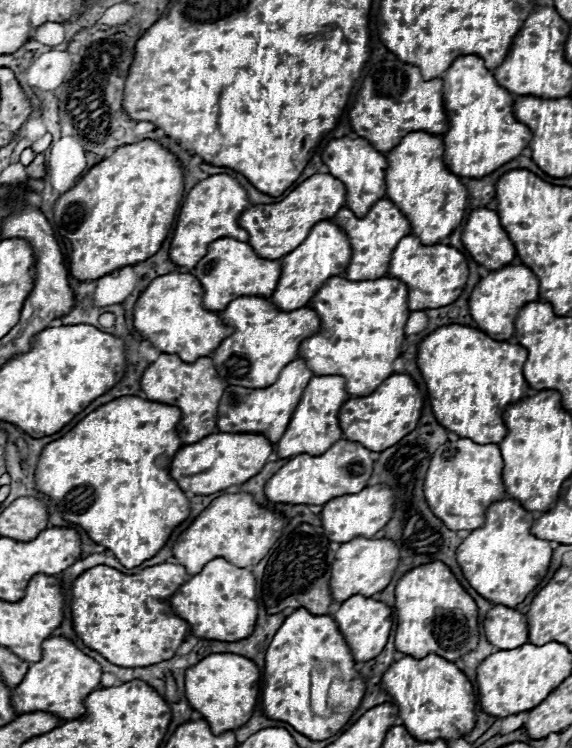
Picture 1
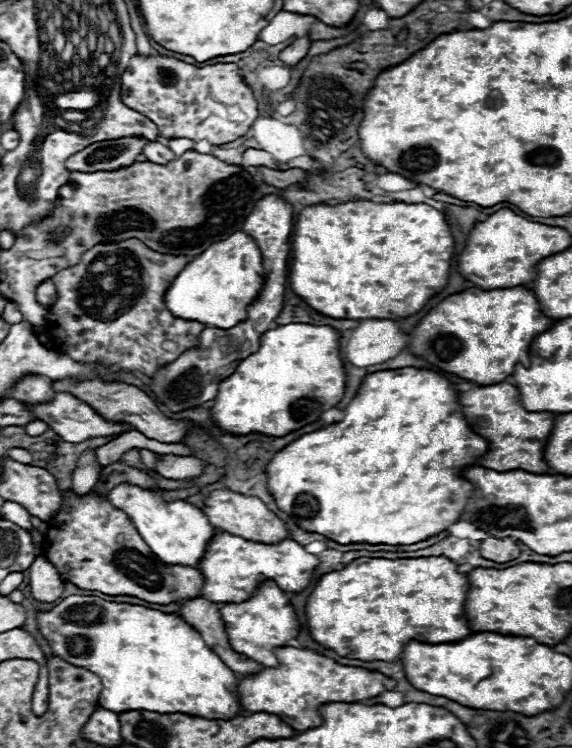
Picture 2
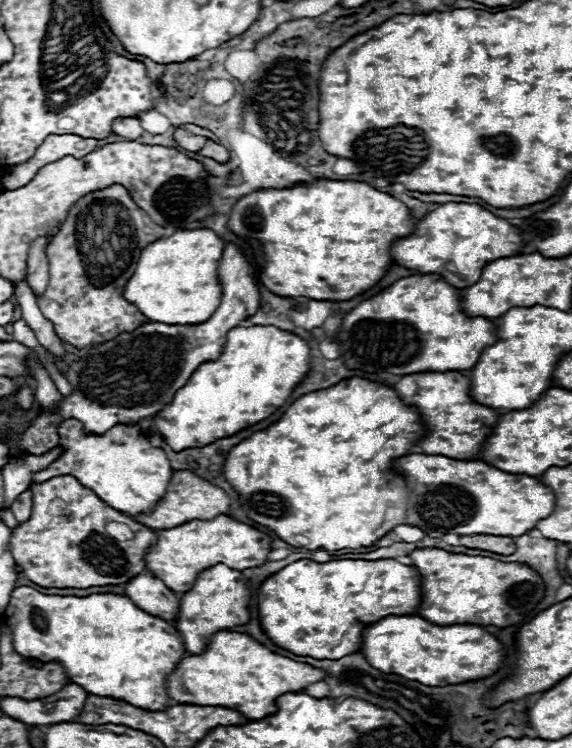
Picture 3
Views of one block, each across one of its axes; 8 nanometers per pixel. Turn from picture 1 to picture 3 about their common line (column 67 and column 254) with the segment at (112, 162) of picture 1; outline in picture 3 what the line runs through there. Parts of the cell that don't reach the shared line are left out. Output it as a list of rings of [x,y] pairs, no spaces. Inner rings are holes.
[[[316,180],[306,186],[274,190],[266,188],[240,198],[230,214],[228,226],[242,238],[256,238],[264,246],[266,266],[258,270],[260,282],[274,294],[284,298],[314,298],[314,300],[350,300],[366,290],[372,290],[394,264],[390,244],[398,238],[408,238],[416,224],[414,216],[398,198],[378,192],[364,182]]]

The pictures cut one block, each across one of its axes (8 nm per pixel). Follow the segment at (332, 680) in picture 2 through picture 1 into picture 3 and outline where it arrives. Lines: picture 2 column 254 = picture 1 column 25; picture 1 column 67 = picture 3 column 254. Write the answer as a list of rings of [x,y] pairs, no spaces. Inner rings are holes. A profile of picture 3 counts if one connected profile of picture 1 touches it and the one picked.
[[[218,632],[204,654],[192,654],[182,660],[178,670],[168,678],[168,694],[182,704],[234,706],[234,710],[242,710],[246,718],[258,720],[276,714],[278,696],[304,690],[308,684],[322,682],[324,678],[324,670],[274,654],[248,634]]]

